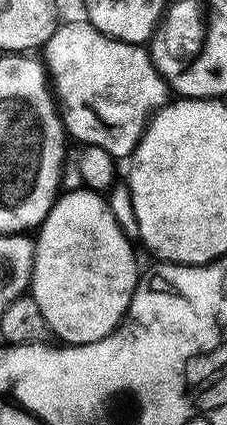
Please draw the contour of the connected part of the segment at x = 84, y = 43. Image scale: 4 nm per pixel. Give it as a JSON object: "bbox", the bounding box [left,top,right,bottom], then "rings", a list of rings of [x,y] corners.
{"bbox":[42,20,170,159],"rings":[[[87,20],[57,24],[54,35],[42,47],[43,64],[50,78],[50,89],[60,110],[67,136],[84,145],[102,147],[117,159],[127,158],[136,150],[136,144],[153,114],[169,100],[170,90],[160,72],[154,67],[151,52],[147,48],[127,45],[113,37],[107,37]]]}

